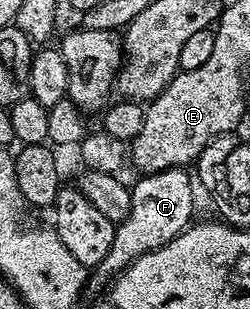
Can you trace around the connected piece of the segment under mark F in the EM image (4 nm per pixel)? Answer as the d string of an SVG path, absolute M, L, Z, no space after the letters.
M167 168L161 172L149 172L141 175L140 181L130 188L128 215L116 224L114 242L110 254L102 258L90 276L90 284L103 289L113 278L130 267L139 256L161 248L170 242L179 232L193 223L192 217L192 180L193 177L182 168Z

